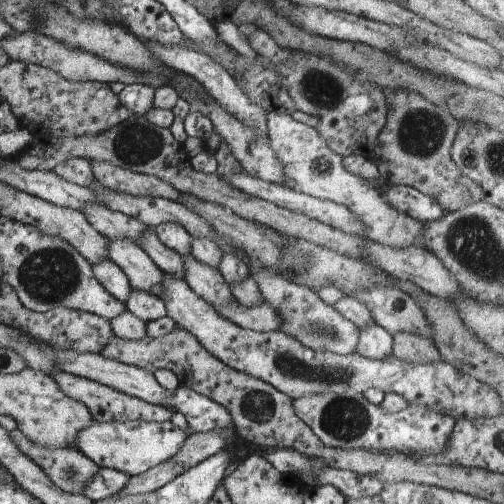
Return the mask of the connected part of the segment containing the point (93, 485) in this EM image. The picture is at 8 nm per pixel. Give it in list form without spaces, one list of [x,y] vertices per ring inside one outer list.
[[[100,469],[86,482],[82,495],[87,496],[94,503],[107,499],[122,490],[128,478],[130,478],[128,474],[122,474],[119,470]]]

